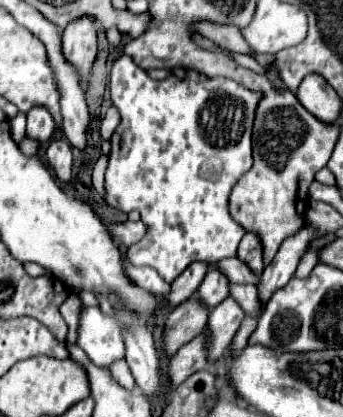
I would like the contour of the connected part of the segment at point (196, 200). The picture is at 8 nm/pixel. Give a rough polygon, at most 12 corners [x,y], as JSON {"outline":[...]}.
{"outline":[[122,54],[104,200],[138,210],[134,266],[174,282],[246,230],[262,94]]}

